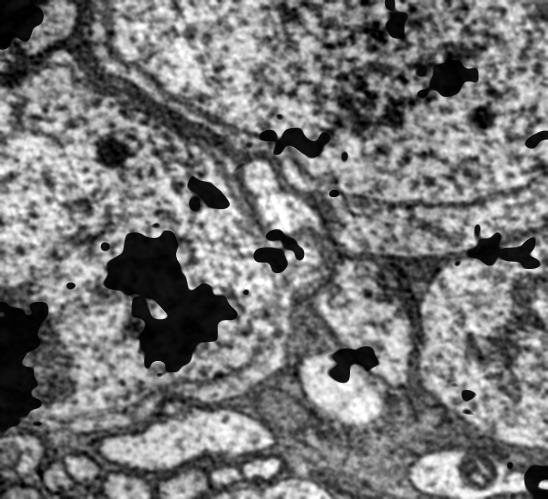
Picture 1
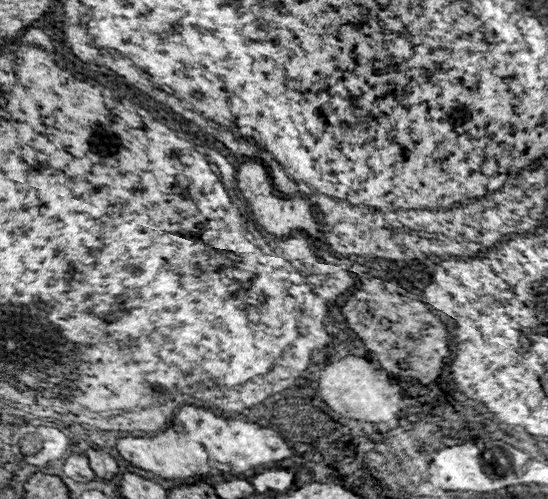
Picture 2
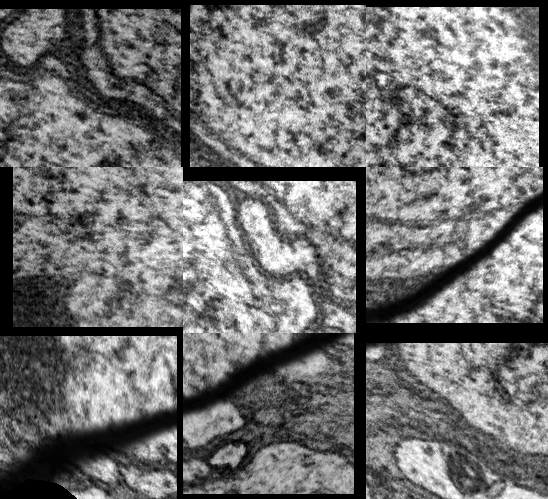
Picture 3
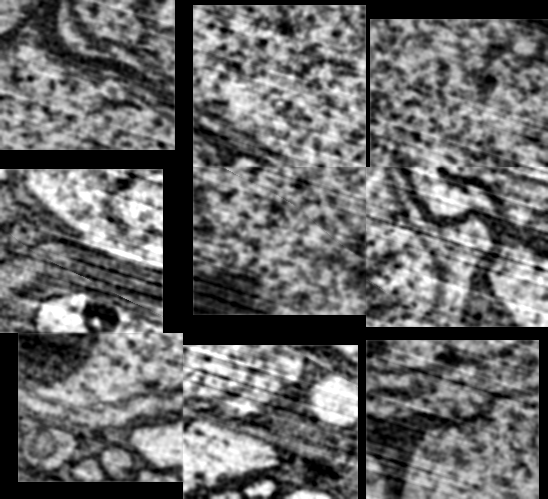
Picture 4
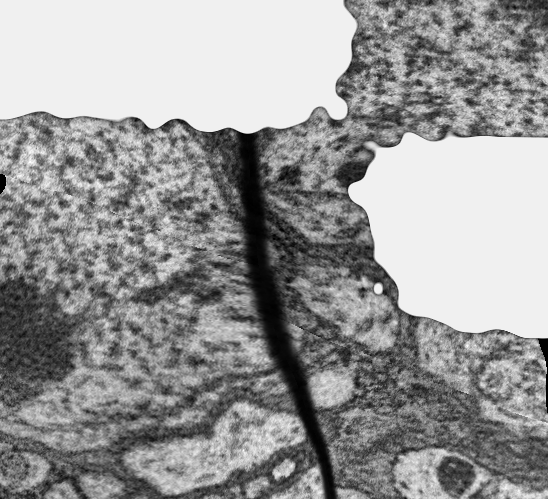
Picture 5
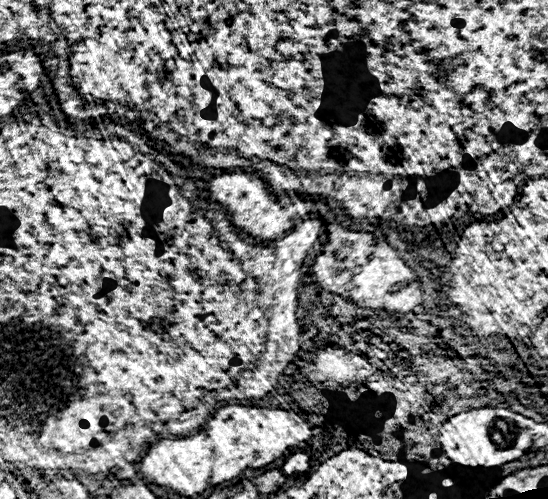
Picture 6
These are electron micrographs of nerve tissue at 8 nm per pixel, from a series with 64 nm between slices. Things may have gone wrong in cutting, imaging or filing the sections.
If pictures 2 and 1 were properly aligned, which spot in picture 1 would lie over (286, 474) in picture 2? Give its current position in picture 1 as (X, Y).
(269, 462)

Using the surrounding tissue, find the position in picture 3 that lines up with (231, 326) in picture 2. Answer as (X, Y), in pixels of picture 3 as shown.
(200, 333)

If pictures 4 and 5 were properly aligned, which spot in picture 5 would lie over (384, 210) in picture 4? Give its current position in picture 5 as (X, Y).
(221, 219)

